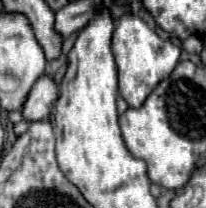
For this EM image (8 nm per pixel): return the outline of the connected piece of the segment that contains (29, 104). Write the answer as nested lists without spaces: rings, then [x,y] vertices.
[[[41,75],[23,105],[25,119],[27,121],[49,119],[57,97],[59,97],[59,85],[55,83],[55,79],[51,75]]]

